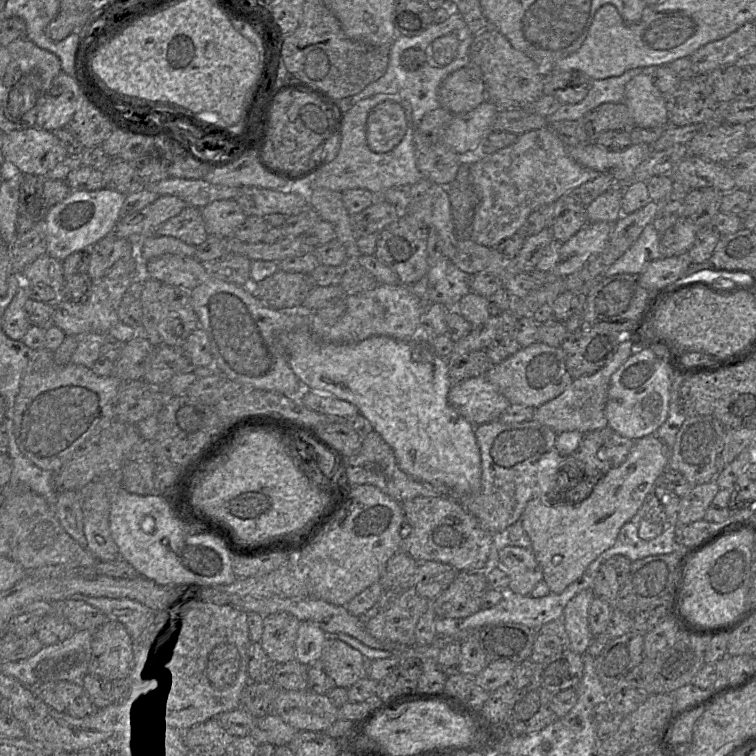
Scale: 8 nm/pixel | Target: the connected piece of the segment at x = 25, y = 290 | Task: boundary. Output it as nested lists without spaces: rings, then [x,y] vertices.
[[[23,283],[2,315],[1,326],[10,339],[21,340],[32,325],[25,310],[29,298],[29,284]]]

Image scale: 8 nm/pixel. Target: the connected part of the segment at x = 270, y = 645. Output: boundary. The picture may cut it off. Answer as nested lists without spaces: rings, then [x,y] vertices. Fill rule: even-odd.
[[[290,613],[264,617],[260,646],[276,666],[295,659],[295,644],[300,621]]]

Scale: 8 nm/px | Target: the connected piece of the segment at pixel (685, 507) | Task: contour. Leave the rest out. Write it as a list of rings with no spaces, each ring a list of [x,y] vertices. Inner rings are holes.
[[[715,481],[695,485],[688,494],[680,498],[676,523],[690,524],[704,519],[707,508],[719,489]]]

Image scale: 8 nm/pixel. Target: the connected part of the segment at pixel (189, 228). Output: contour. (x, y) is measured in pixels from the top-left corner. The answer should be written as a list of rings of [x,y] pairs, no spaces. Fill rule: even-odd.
[[[186,206],[178,215],[156,229],[157,235],[172,236],[189,245],[198,246],[208,237],[201,208]]]

